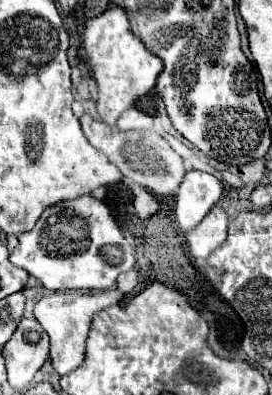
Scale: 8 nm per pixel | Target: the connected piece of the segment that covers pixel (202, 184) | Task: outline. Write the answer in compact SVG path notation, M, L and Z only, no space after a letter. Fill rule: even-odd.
M203 170L187 172L175 196L175 214L179 226L185 232L193 230L219 200L219 196L221 184L217 176Z

